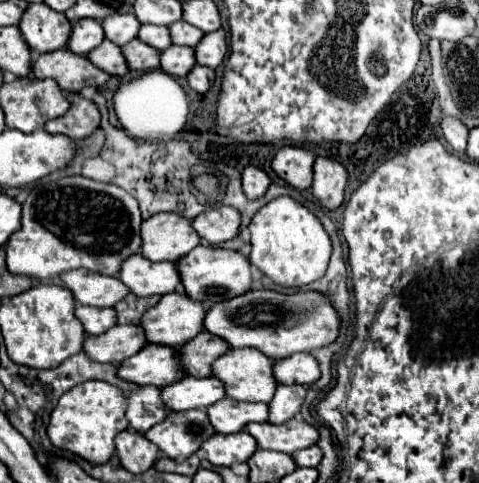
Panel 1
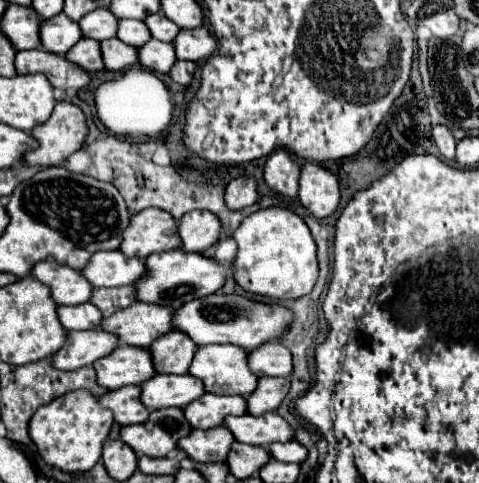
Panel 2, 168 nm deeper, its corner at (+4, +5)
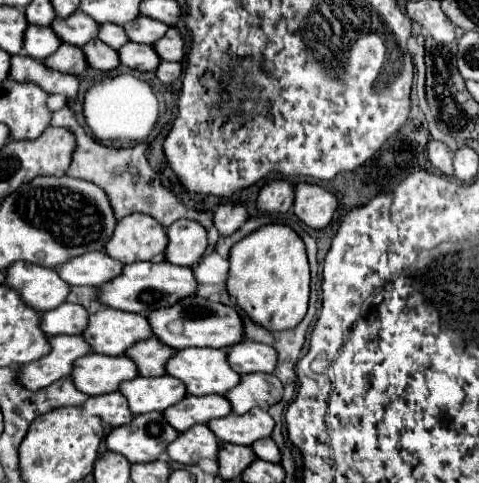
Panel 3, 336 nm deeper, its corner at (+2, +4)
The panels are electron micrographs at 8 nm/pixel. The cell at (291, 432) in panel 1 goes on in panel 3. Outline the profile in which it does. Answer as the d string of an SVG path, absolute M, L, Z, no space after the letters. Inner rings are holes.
M253 408L247 414L227 414L223 418L215 418L207 422L209 430L221 440L221 442L231 442L231 444L243 444L251 446L255 440L267 438L273 432L273 418L269 416L267 410Z

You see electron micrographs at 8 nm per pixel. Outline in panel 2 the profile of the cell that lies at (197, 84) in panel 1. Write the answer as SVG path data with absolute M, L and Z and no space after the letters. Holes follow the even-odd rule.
M177 61L173 65L173 69L169 71L171 79L177 81L179 85L189 85L193 81L193 73L195 73L195 63L193 61Z

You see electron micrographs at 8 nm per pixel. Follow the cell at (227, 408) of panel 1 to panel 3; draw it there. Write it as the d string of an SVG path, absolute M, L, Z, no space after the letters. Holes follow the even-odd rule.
M207 394L207 396L185 396L175 406L163 410L163 416L177 432L185 432L193 424L207 424L209 420L225 416L229 412L231 406L225 400L225 396Z

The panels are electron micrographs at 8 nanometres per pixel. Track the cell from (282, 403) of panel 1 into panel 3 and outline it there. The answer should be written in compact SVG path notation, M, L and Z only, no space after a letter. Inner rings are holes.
M263 372L245 374L241 376L237 388L229 390L225 398L229 400L231 410L237 414L245 414L255 406L267 410L283 398L283 384L273 374L263 374Z

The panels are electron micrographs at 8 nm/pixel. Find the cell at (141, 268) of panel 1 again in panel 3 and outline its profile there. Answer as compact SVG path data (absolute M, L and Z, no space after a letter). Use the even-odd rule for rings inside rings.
M89 252L59 266L57 274L71 286L99 286L113 280L121 270L123 264L109 258L105 252Z

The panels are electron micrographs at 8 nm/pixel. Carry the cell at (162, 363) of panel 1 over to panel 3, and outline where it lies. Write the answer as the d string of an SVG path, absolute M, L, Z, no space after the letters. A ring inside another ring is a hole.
M85 354L73 362L73 384L77 390L99 396L115 392L123 380L133 380L137 376L137 366L127 356L103 356Z

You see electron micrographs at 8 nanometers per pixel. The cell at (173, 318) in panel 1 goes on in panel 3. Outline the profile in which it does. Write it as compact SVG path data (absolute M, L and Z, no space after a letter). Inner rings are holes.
M103 308L89 316L89 324L81 334L89 342L91 352L121 356L129 346L151 336L145 316Z

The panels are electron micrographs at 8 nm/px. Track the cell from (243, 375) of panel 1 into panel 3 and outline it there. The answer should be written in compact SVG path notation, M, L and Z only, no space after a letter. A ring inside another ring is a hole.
M177 350L167 360L165 372L179 378L185 384L187 394L193 396L225 394L239 384L239 374L229 368L225 350Z

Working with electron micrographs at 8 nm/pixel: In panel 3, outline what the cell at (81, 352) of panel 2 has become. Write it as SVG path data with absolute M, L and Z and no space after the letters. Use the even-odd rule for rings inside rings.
M53 336L49 338L49 344L51 352L47 356L21 366L17 372L17 380L27 390L35 392L69 376L73 362L89 352L89 344L83 336Z

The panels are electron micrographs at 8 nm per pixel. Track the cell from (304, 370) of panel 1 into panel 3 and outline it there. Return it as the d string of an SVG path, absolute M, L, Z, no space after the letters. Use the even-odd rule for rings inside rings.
M241 340L227 352L227 362L237 374L251 374L251 372L271 374L277 364L277 352L267 344Z

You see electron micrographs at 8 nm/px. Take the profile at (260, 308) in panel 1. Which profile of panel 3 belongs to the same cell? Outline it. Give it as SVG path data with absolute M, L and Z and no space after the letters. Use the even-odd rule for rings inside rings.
M189 296L173 306L165 306L161 310L153 310L147 314L149 326L153 334L173 350L183 350L189 346L203 346L203 348L227 348L233 344L215 344L215 342L241 342L243 340L243 324L237 312L221 302L207 300L201 296ZM213 342L213 344L211 344Z

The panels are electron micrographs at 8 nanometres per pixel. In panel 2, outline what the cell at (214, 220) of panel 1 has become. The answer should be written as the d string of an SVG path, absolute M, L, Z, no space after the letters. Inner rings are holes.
M195 209L191 213L185 213L179 219L179 237L183 251L189 253L201 253L213 243L219 241L221 235L221 221L215 217L215 213L207 213L201 209Z

